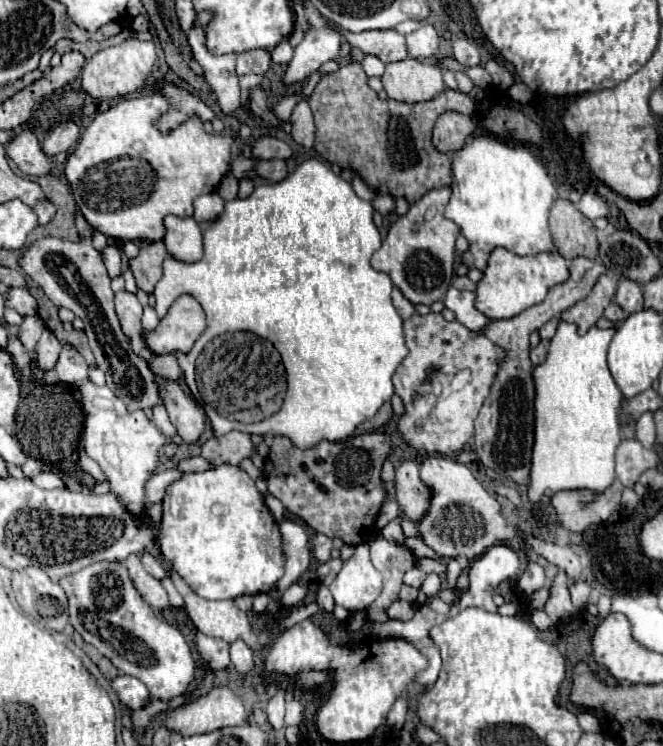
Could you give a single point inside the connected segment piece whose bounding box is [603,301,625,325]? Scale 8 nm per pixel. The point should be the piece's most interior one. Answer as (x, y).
(614, 313)

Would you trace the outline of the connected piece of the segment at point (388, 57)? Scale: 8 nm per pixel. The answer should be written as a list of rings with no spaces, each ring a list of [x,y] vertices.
[[[395,29],[387,31],[363,31],[363,33],[351,33],[351,31],[341,31],[347,41],[361,49],[367,55],[379,57],[383,63],[393,63],[407,59],[407,47],[405,47],[405,37],[397,33]]]

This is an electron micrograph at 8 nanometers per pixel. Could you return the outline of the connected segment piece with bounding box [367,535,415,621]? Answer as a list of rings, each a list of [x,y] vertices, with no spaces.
[[[379,535],[371,543],[371,563],[383,575],[383,591],[367,613],[371,621],[387,621],[385,609],[397,599],[397,593],[403,587],[403,575],[415,565],[415,557],[407,547],[389,543]]]

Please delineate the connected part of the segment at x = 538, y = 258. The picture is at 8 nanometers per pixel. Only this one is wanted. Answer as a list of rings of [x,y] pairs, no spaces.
[[[497,247],[487,261],[487,269],[483,271],[481,281],[475,285],[477,309],[481,309],[481,313],[485,313],[489,319],[511,319],[527,307],[541,303],[551,287],[565,283],[567,279],[567,261],[557,251],[519,257],[503,247]]]

